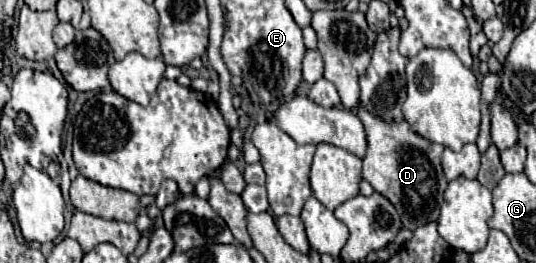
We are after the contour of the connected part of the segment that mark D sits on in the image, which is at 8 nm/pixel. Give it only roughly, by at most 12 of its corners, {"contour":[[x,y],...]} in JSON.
{"contour":[[362,106],[362,178],[416,230],[440,218],[444,146]]}

